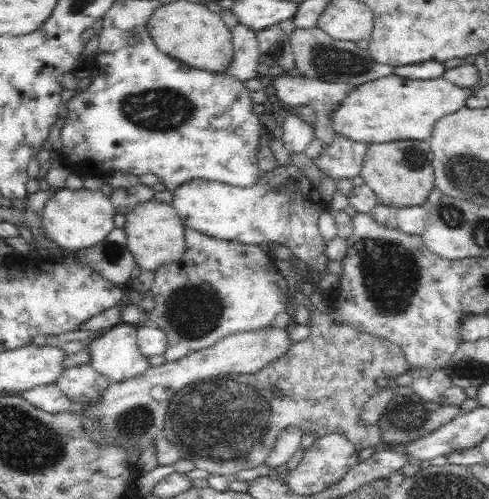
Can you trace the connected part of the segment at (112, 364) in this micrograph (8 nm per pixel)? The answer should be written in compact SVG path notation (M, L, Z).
M121 322L85 343L90 365L111 383L135 378L150 367L136 341L137 327Z

